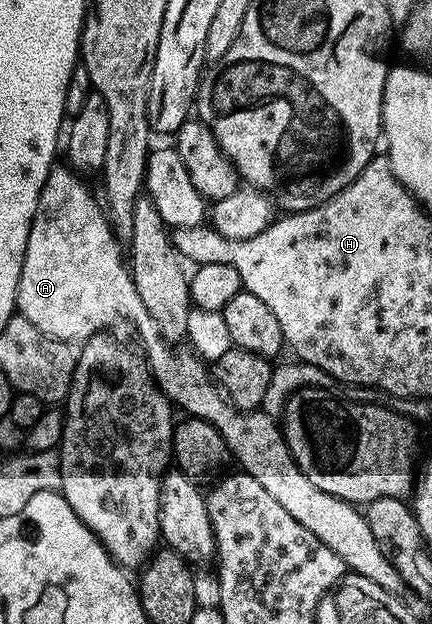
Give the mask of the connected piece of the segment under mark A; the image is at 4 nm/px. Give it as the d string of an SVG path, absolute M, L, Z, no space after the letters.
M54 166L49 171L47 182L39 194L17 287L16 311L19 315L27 318L27 322L32 322L37 329L43 330L43 334L66 342L89 340L92 336L104 333L105 327L116 320L126 320L127 323L134 324L141 335L141 344L145 347L143 356L157 387L180 411L182 408L190 417L205 420L211 426L215 426L215 430L219 430L219 434L227 442L232 459L241 463L238 464L240 471L251 474L251 478L255 478L255 482L259 482L259 486L263 486L267 494L273 495L275 502L279 502L279 506L283 506L283 510L287 510L287 514L291 514L295 522L303 522L303 526L307 526L307 530L311 530L315 538L319 538L319 542L331 546L331 550L335 550L335 554L343 558L350 573L371 578L371 582L383 586L383 590L388 592L404 593L406 586L403 578L399 578L395 566L391 566L383 550L379 550L379 542L375 542L375 534L371 534L371 526L367 526L362 509L316 488L301 473L293 460L293 455L289 453L278 421L276 424L265 410L242 410L233 407L232 403L227 402L222 389L211 379L210 369L192 351L180 352L177 349L180 347L164 340L159 334L155 322L143 306L143 298L139 298L139 290L135 290L135 282L129 273L122 245L115 235L113 225L109 223L106 209L99 203L98 197L97 200L93 197L92 190L77 177L80 175L72 167L64 167Z

